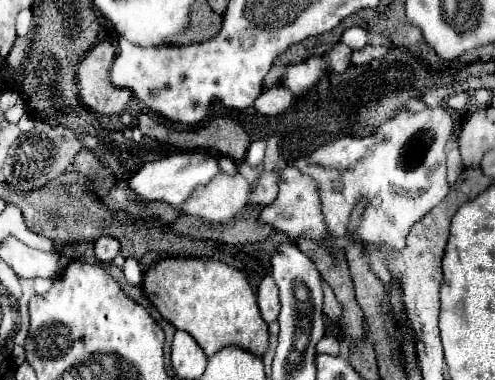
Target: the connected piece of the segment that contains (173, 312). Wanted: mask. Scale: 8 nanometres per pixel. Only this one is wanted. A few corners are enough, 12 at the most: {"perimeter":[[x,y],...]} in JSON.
{"perimeter":[[169,257],[143,291],[207,357],[263,357],[267,323],[239,269]]}

